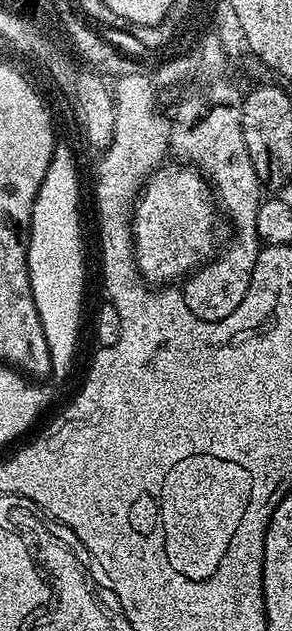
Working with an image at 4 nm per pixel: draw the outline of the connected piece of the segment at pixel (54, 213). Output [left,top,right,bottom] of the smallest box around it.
[26,142,86,376]

